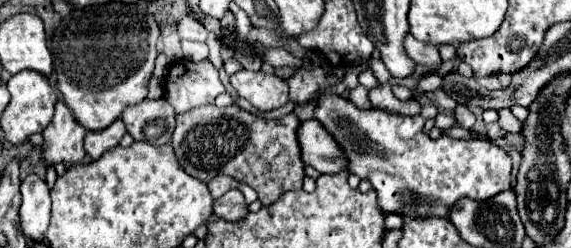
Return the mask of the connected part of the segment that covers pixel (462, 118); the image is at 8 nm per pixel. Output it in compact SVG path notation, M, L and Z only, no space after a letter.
M456 105L454 115L456 115L456 121L458 121L460 127L472 129L472 125L474 125L474 115L472 115L472 111L470 111L466 105Z

